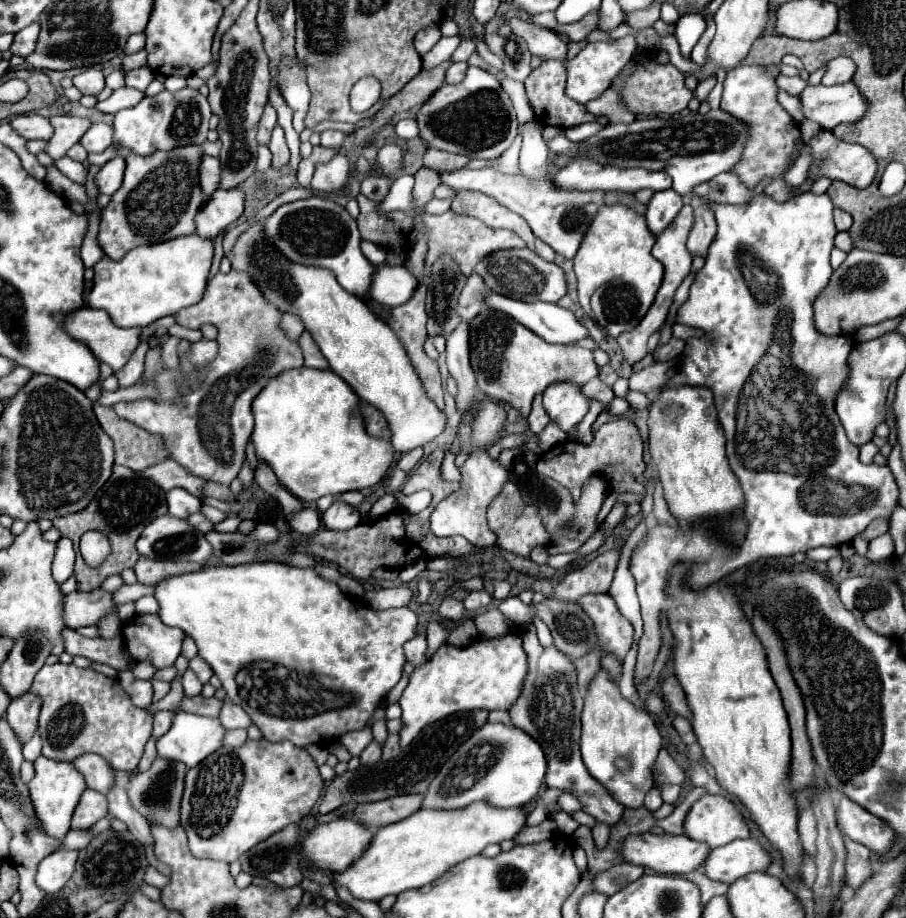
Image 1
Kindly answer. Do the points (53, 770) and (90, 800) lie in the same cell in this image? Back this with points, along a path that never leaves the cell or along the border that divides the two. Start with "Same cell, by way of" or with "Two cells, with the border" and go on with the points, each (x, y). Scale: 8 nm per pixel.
Two cells, with the border (70, 829), (71, 819), (73, 813), (75, 812), (75, 807), (77, 807), (77, 803), (81, 798), (82, 792), (88, 788)

